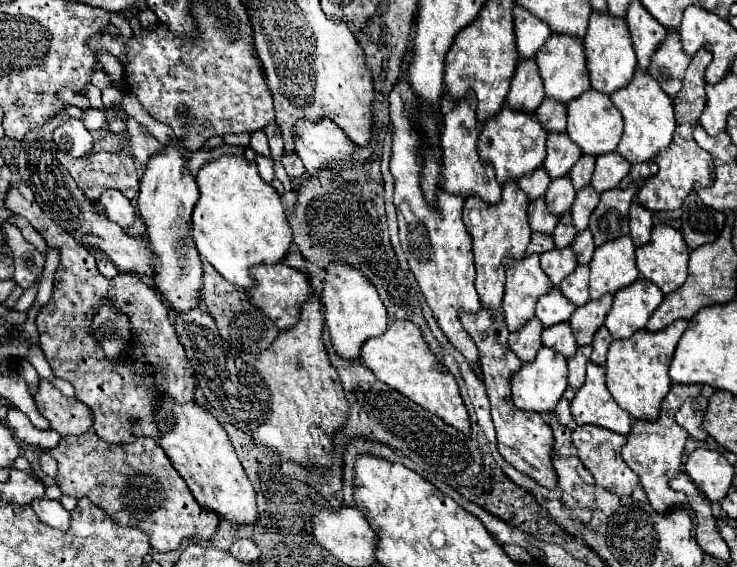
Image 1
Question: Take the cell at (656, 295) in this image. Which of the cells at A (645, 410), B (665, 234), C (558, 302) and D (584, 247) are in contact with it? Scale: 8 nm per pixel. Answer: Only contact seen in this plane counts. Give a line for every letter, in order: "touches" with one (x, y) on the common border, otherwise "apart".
A: touches (630, 336)
B: touches (654, 283)
C: apart
D: apart

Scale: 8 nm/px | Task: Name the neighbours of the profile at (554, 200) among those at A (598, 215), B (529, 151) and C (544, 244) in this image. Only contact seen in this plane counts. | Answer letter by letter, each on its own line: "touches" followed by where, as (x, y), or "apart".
A: apart
B: apart
C: apart

